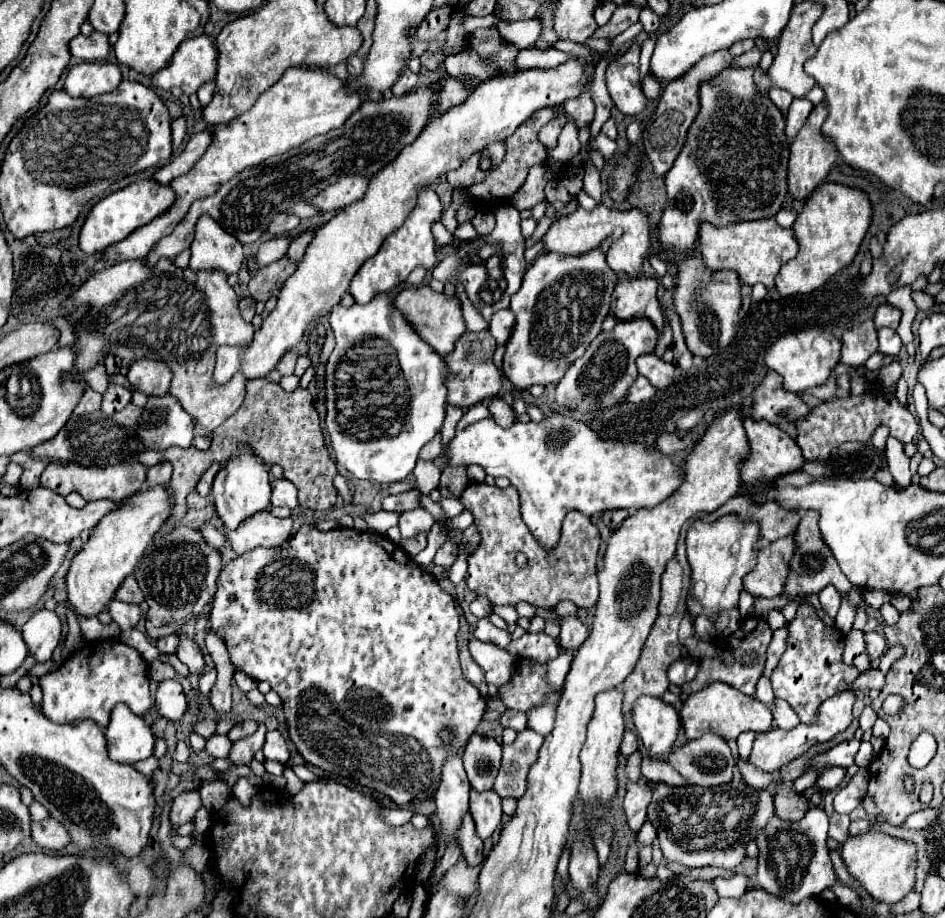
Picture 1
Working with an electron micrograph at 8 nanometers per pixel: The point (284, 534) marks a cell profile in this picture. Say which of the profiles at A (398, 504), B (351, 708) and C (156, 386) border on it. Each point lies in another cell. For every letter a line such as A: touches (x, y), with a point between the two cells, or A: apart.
A: apart
B: touches (264, 547)
C: apart

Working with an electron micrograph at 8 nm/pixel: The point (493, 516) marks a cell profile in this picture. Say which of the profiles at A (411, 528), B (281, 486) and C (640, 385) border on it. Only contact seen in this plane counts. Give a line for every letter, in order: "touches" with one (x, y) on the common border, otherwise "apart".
A: apart
B: apart
C: apart

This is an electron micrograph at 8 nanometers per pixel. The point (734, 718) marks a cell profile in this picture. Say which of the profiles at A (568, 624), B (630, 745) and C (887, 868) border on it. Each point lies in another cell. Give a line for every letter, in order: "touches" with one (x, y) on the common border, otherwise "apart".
A: apart
B: apart
C: apart

